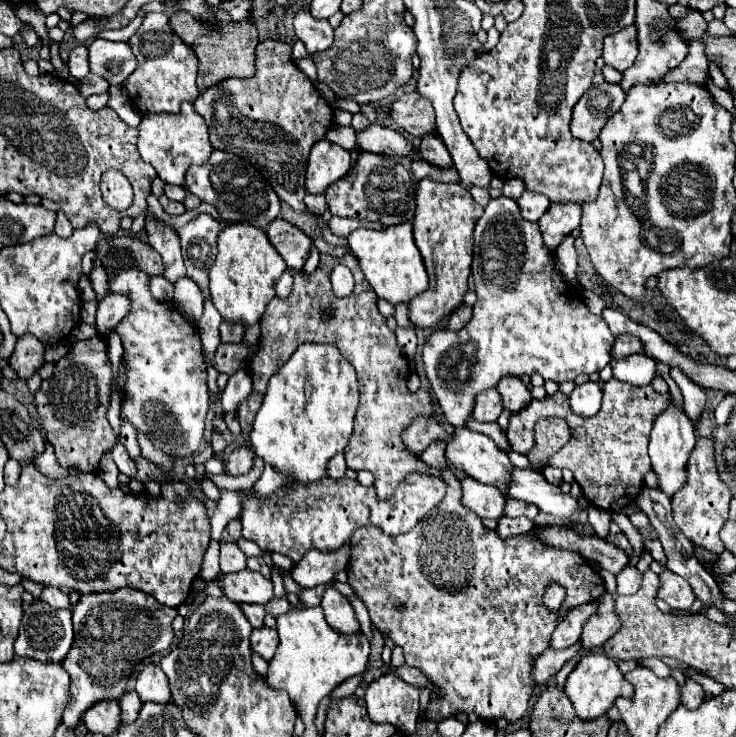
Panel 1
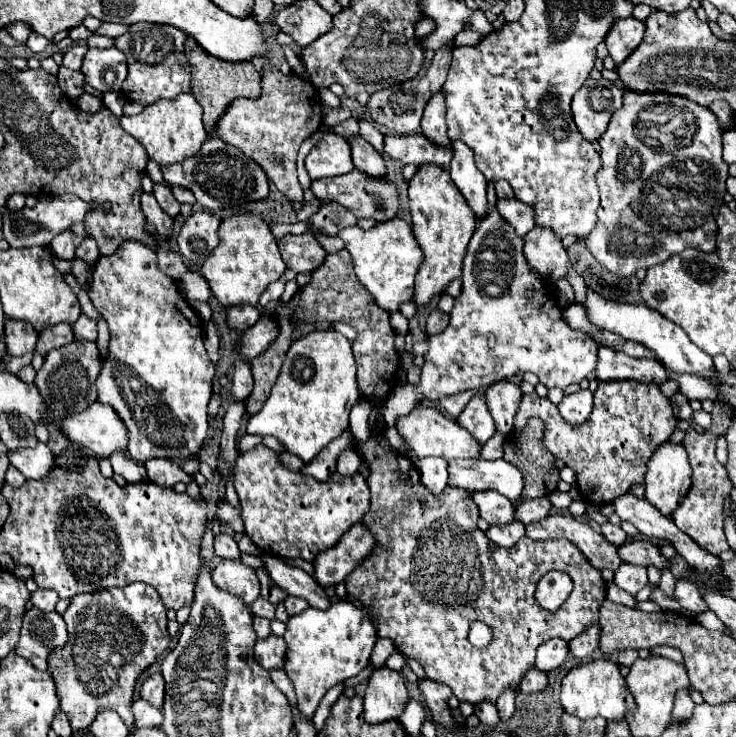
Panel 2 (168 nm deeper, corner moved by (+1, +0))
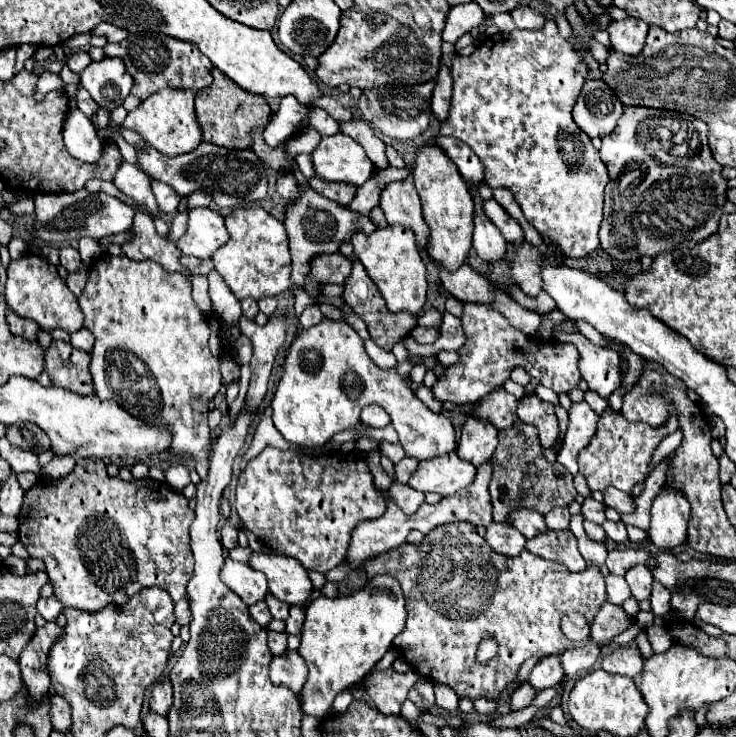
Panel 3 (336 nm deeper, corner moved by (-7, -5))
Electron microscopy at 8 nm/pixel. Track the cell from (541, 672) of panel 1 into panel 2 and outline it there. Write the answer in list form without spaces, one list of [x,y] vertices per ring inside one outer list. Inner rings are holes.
[[[529,669],[527,675],[523,677],[523,683],[519,687],[521,693],[535,693],[535,691],[543,691],[547,687],[549,675],[543,675],[543,671],[533,671]]]

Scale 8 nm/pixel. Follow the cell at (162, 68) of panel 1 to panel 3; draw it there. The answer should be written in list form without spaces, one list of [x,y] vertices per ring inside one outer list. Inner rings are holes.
[[[137,32],[129,34],[123,42],[117,44],[105,44],[103,46],[105,56],[109,58],[121,58],[125,62],[127,72],[133,76],[133,88],[131,94],[139,100],[149,98],[161,88],[189,88],[189,90],[201,90],[211,84],[213,76],[213,64],[207,56],[203,56],[195,44],[173,40],[171,36],[159,34],[159,32]]]

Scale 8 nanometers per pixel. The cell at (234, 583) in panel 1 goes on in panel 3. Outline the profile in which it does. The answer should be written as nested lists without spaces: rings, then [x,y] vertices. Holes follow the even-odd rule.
[[[225,558],[219,576],[249,606],[259,602],[259,600],[263,600],[265,594],[267,594],[265,576],[259,570],[253,570],[247,564],[241,564],[241,562],[235,562],[231,558]]]

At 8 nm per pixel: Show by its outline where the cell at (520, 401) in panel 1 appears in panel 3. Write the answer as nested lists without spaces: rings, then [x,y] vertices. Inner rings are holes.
[[[503,388],[493,390],[487,398],[483,398],[473,410],[471,414],[491,422],[497,430],[505,430],[511,428],[511,424],[517,418],[517,398],[509,392],[505,392]]]

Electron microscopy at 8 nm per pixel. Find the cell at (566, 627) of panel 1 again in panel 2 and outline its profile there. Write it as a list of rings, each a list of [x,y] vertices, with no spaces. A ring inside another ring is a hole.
[[[549,639],[547,643],[539,645],[535,667],[551,673],[565,661],[567,655],[569,655],[569,643],[565,639]]]

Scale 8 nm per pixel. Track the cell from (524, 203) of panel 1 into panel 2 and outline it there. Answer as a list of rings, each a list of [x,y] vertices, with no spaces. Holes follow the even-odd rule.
[[[499,199],[495,207],[503,215],[503,219],[515,227],[517,235],[523,237],[535,227],[535,211],[531,211],[527,203],[517,203],[517,199]]]

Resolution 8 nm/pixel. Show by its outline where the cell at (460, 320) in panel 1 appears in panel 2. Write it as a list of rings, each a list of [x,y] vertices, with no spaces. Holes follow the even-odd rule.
[[[435,309],[435,311],[431,311],[431,315],[427,319],[427,333],[435,335],[435,333],[445,331],[447,323],[449,323],[449,313],[443,313],[443,311]]]

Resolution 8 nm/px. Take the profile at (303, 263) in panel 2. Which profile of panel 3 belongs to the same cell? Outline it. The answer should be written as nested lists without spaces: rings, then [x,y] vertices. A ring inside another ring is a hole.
[[[325,254],[311,260],[311,276],[319,284],[343,284],[351,274],[353,262],[343,254]]]

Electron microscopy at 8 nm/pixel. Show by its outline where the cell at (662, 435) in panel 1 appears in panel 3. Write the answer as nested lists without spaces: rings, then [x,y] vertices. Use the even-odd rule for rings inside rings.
[[[663,486],[651,508],[649,540],[659,550],[673,550],[687,542],[689,502],[679,490]]]

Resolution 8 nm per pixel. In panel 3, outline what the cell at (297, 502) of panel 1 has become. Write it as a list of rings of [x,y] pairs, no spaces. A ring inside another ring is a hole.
[[[265,448],[237,482],[235,508],[241,522],[265,546],[297,558],[309,570],[327,574],[345,560],[355,526],[385,512],[385,500],[375,488],[367,460],[359,454],[353,450],[315,458],[295,450]]]

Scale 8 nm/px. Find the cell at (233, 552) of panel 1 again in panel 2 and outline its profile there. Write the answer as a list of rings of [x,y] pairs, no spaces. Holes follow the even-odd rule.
[[[217,535],[215,537],[215,553],[221,557],[221,559],[229,559],[229,561],[241,561],[241,553],[239,553],[239,547],[237,547],[237,541],[229,535]]]

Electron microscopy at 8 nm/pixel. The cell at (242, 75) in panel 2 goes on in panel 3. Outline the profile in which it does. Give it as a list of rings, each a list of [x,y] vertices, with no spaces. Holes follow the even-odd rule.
[[[213,70],[213,84],[197,92],[195,108],[197,108],[203,140],[229,150],[249,150],[251,130],[267,126],[271,118],[271,108],[263,96],[255,96],[251,92],[241,90],[231,78],[227,78],[219,70]]]

